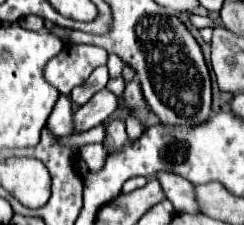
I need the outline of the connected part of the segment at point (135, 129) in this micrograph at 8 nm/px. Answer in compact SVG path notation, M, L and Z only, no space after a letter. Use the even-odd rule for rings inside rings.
M130 115L130 117L126 119L126 133L128 133L128 141L138 139L138 137L142 135L142 131L144 131L142 123L140 123L140 121L136 121L136 119Z

